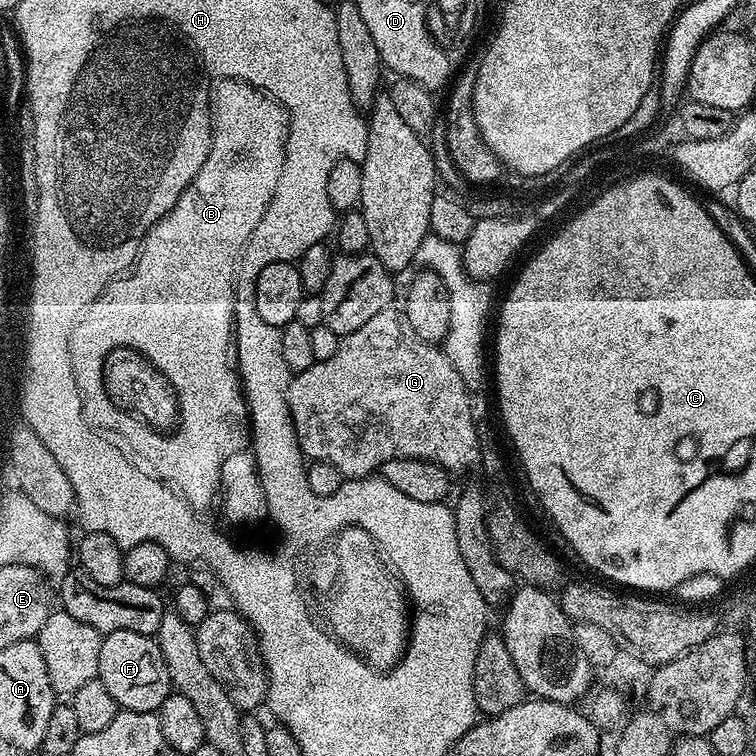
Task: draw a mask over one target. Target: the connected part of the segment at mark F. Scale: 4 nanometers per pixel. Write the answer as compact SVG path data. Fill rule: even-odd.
M132 630L112 631L101 639L98 678L102 686L110 690L117 707L136 713L159 711L162 702L173 689L169 668L155 639Z

